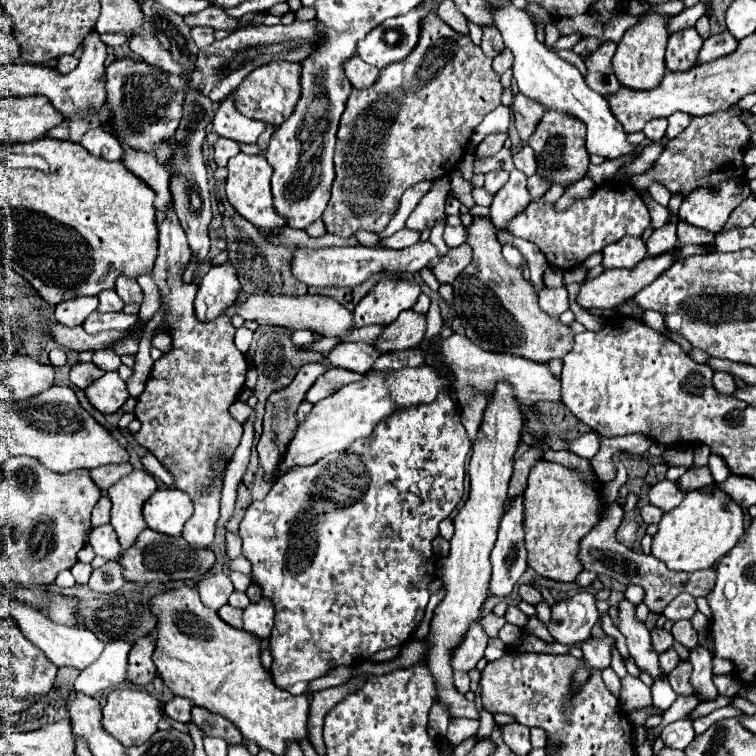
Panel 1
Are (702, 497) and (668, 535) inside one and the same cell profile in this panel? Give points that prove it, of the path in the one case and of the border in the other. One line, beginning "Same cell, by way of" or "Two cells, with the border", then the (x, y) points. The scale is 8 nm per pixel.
Same cell, by way of (687, 515)

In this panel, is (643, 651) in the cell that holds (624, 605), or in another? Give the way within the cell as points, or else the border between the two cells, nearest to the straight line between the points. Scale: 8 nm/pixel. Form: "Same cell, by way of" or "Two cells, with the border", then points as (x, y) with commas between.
Same cell, by way of (633, 630)

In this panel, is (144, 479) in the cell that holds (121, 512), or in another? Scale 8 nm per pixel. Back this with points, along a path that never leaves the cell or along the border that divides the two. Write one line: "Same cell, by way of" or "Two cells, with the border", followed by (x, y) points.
Same cell, by way of (126, 491)

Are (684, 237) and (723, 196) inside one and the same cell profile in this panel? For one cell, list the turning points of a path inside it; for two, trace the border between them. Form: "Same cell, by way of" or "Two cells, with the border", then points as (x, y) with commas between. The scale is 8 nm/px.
Two cells, with the border (680, 219), (684, 220), (685, 222), (688, 222), (689, 224), (694, 224), (696, 227), (705, 228), (705, 230), (714, 232), (716, 235)

